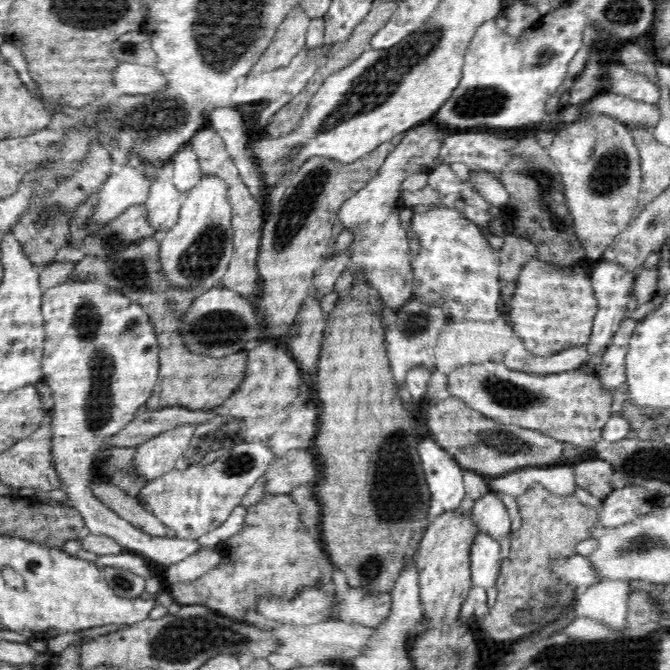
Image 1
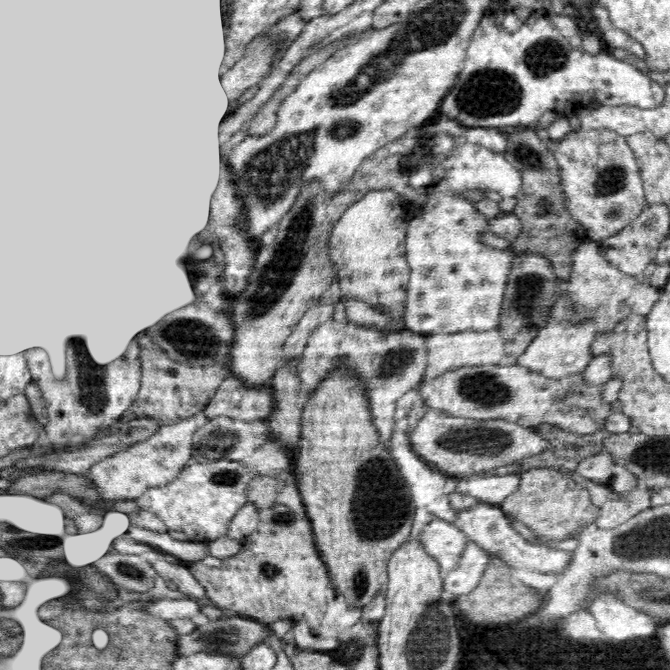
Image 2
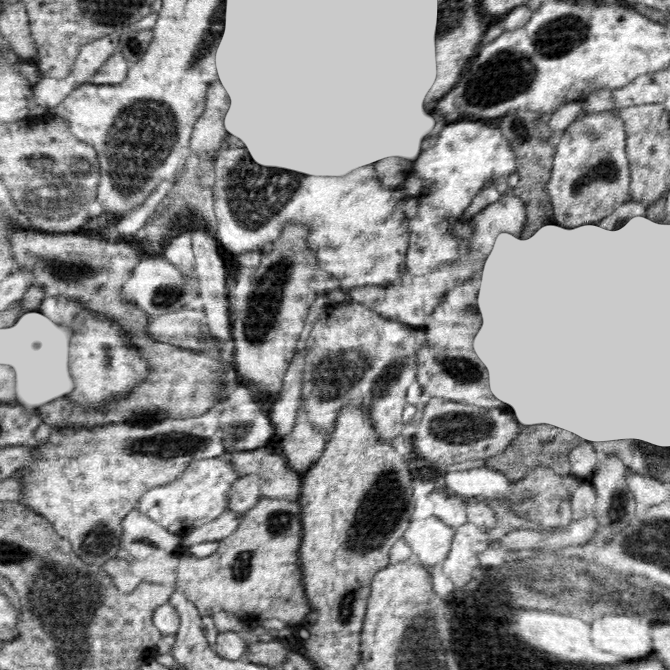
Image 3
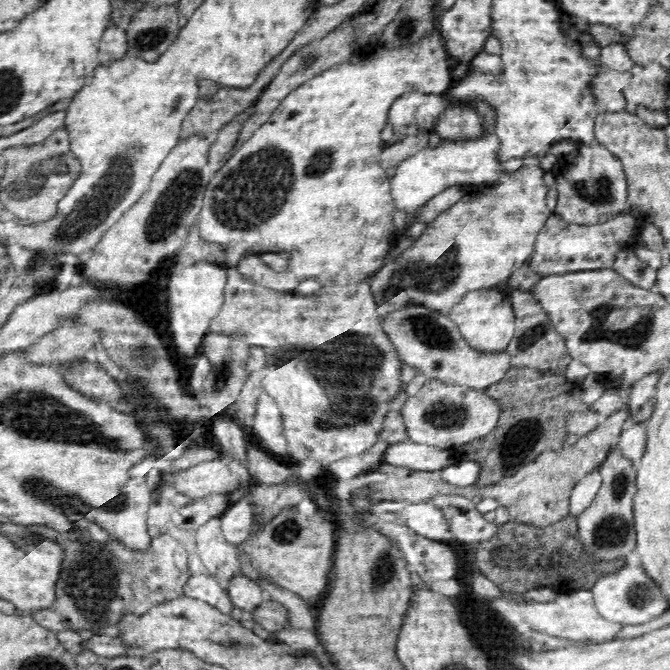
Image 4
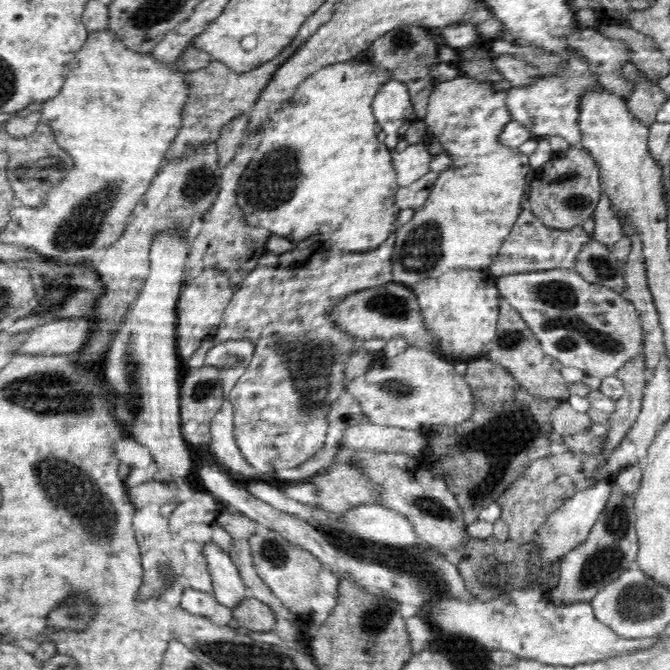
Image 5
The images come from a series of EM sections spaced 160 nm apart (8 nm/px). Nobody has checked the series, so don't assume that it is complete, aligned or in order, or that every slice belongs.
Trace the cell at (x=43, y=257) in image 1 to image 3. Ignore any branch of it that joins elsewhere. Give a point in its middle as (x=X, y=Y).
(x=51, y=173)

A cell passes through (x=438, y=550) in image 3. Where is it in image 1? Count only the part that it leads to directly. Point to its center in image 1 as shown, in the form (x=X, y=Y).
(x=485, y=555)

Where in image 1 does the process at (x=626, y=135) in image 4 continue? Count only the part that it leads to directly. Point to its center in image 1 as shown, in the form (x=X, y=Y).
(x=659, y=165)

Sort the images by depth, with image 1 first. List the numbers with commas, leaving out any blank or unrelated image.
1, 2, 3, 4, 5

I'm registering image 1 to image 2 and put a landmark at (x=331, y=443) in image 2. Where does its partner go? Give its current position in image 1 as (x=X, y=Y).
(x=346, y=427)

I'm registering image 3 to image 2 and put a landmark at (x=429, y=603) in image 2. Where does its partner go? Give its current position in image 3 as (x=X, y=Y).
(x=423, y=604)

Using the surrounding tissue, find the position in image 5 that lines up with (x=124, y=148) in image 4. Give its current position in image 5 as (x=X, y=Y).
(x=128, y=140)

